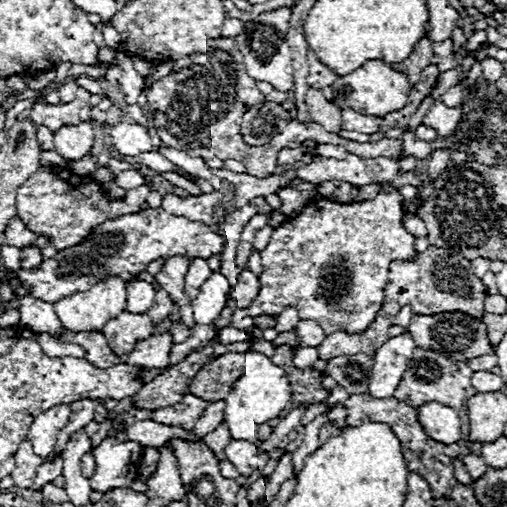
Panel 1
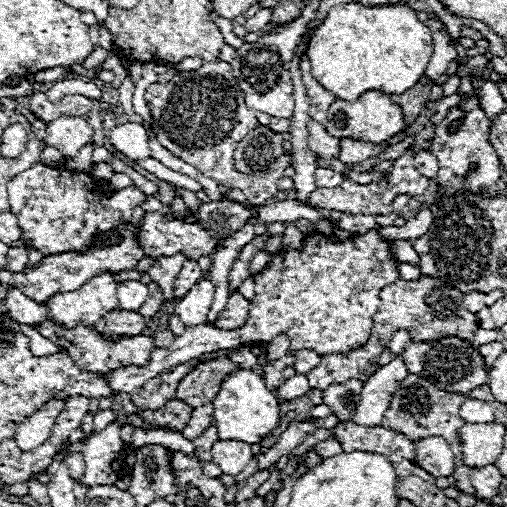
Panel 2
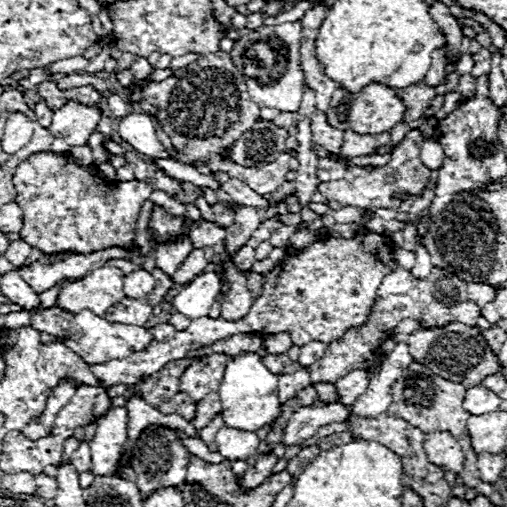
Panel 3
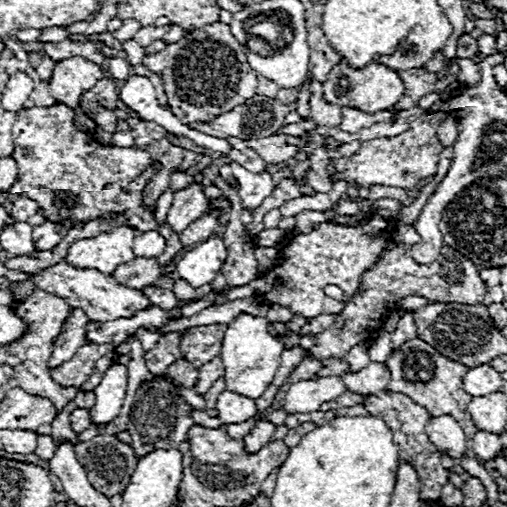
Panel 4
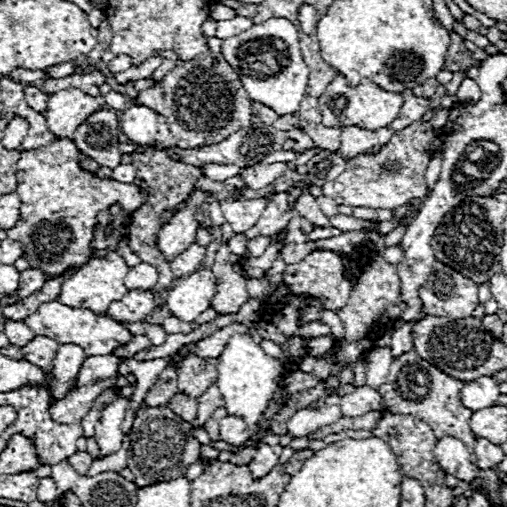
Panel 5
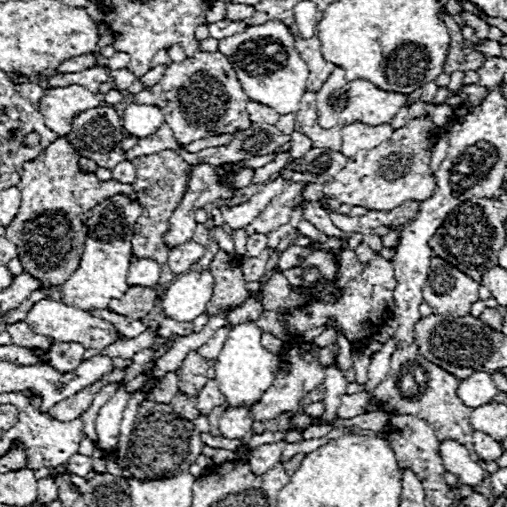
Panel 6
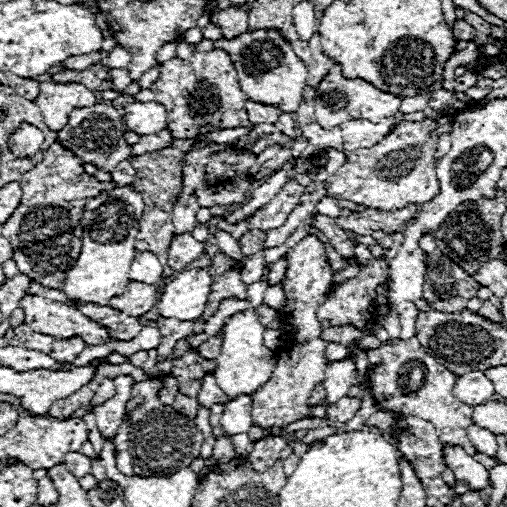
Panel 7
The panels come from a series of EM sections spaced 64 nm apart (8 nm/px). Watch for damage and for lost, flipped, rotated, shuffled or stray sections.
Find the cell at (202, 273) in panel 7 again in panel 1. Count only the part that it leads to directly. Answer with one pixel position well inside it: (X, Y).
(213, 295)

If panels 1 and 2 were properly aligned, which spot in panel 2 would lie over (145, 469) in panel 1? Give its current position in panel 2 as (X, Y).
(132, 472)

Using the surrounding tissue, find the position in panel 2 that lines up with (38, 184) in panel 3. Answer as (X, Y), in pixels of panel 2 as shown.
(33, 191)

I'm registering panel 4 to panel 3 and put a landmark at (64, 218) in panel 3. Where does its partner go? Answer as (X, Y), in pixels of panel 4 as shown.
(59, 180)

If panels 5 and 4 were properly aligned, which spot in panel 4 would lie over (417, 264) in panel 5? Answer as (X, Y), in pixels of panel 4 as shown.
(426, 244)

